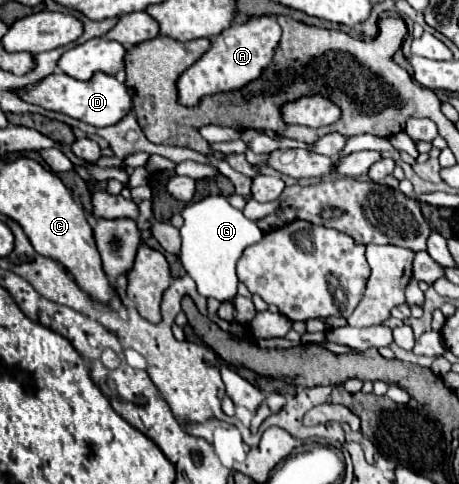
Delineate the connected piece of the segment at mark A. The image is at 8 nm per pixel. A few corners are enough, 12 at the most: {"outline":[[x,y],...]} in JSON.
{"outline":[[273,16],[211,38],[177,82],[179,102],[243,88],[279,44]]}

